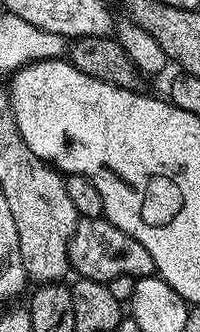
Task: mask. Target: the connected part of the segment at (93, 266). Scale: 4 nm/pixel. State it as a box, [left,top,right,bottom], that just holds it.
[68,218,156,283]

